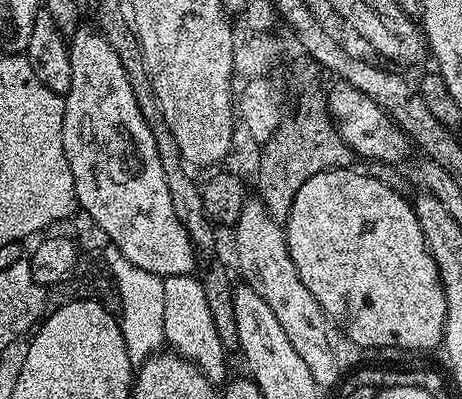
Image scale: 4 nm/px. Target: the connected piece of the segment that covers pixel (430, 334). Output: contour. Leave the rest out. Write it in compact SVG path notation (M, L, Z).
M358 168L341 170L325 170L308 180L298 189L290 213L284 222L288 252L292 256L292 264L296 264L296 272L300 272L300 280L304 280L304 288L316 296L322 311L343 335L347 334L358 346L367 346L374 350L377 346L395 346L398 350L434 350L443 345L446 337L446 293L438 275L438 265L432 260L430 249L426 247L426 237L420 228L420 220L416 220L416 212L409 201L405 202L390 186L385 186L378 178L370 174L361 174Z

